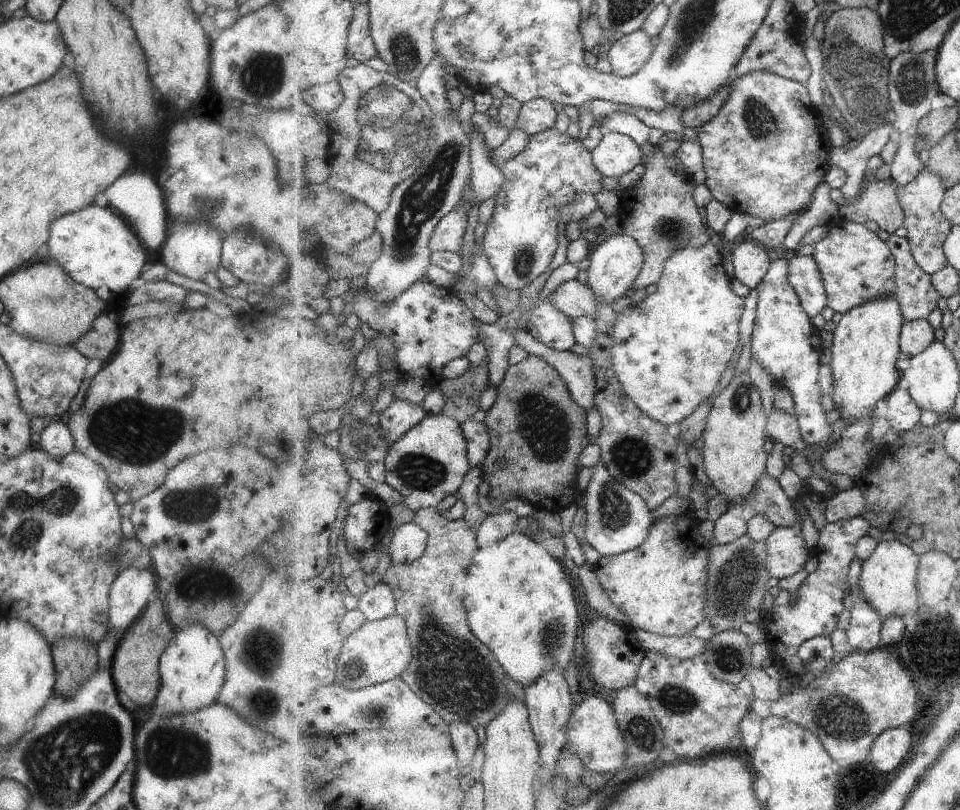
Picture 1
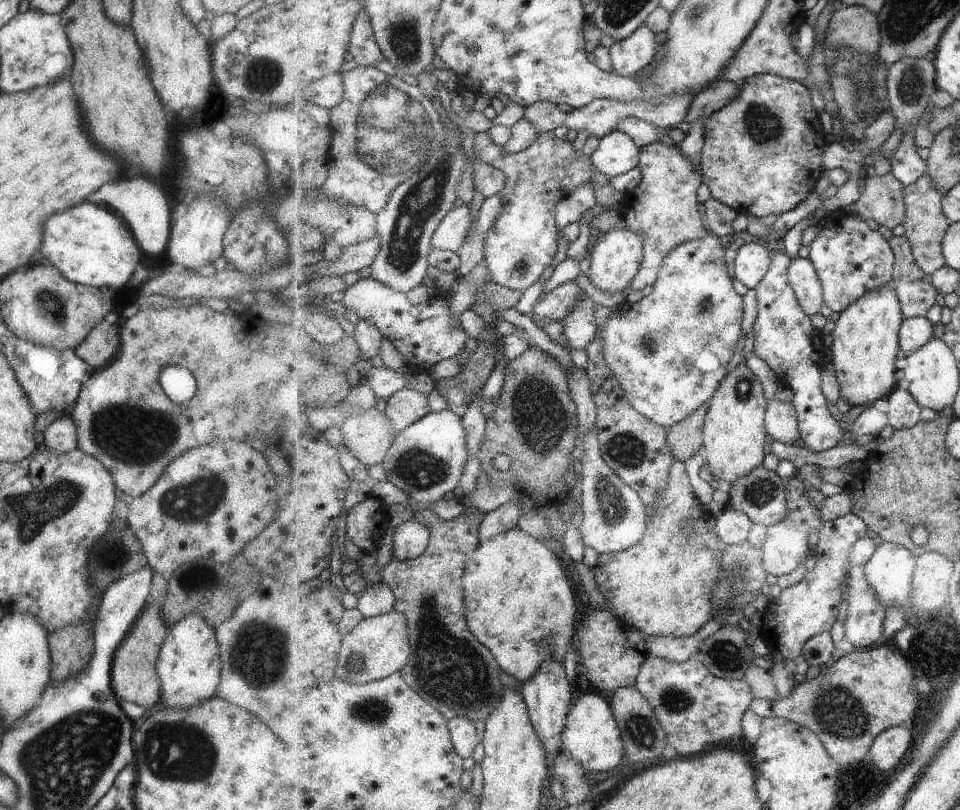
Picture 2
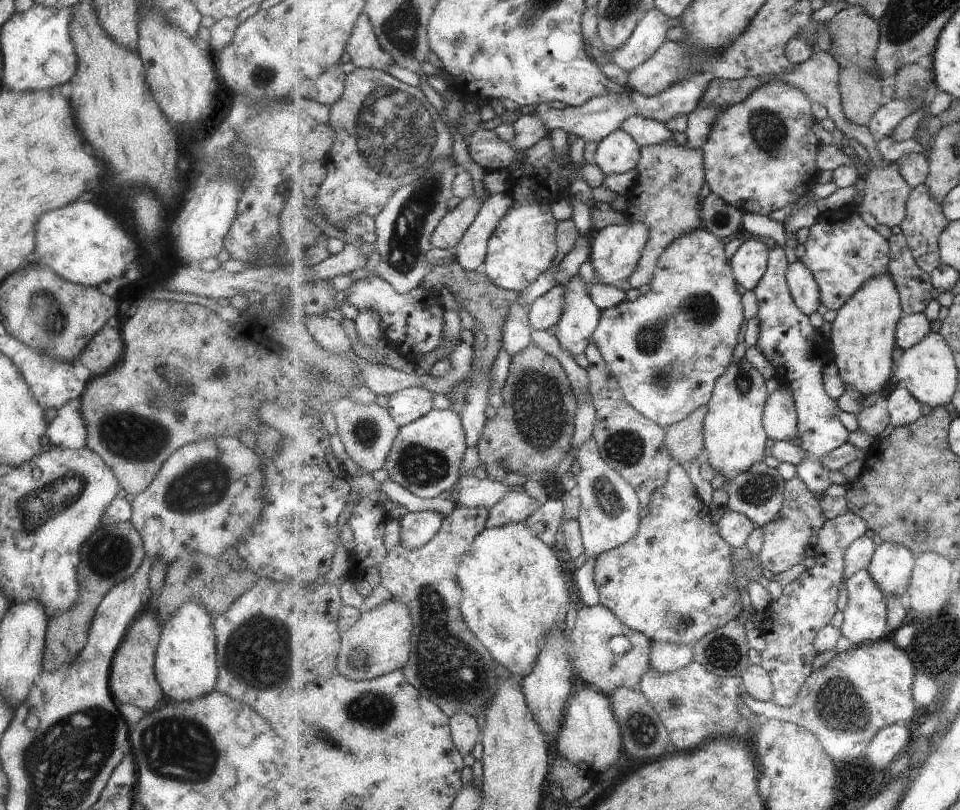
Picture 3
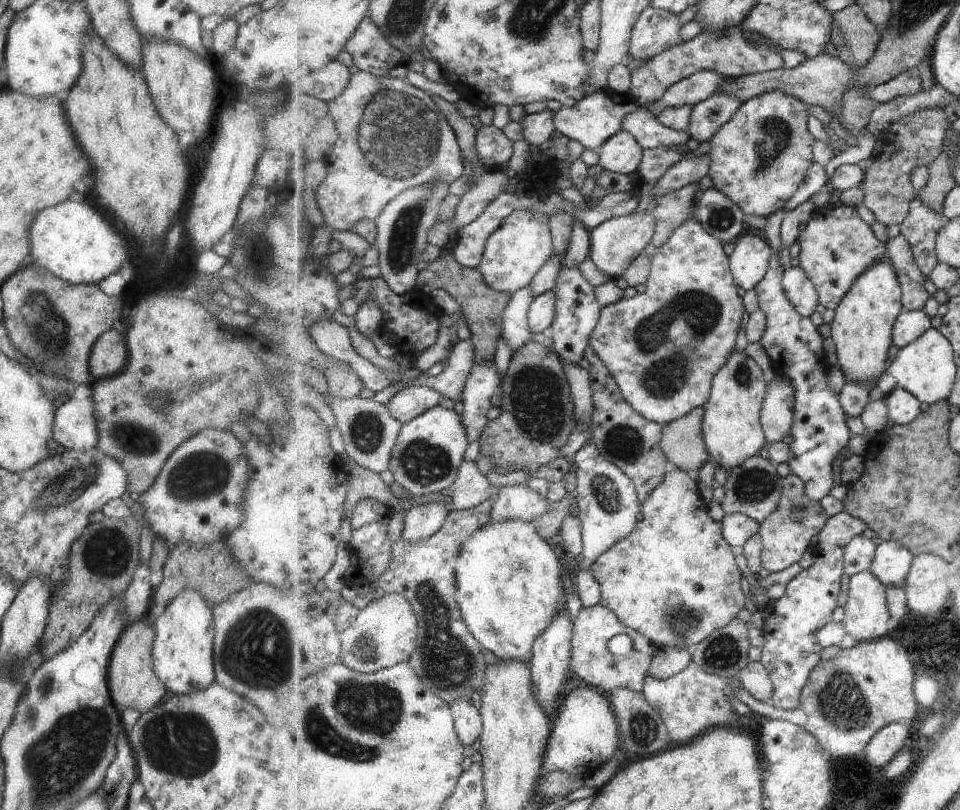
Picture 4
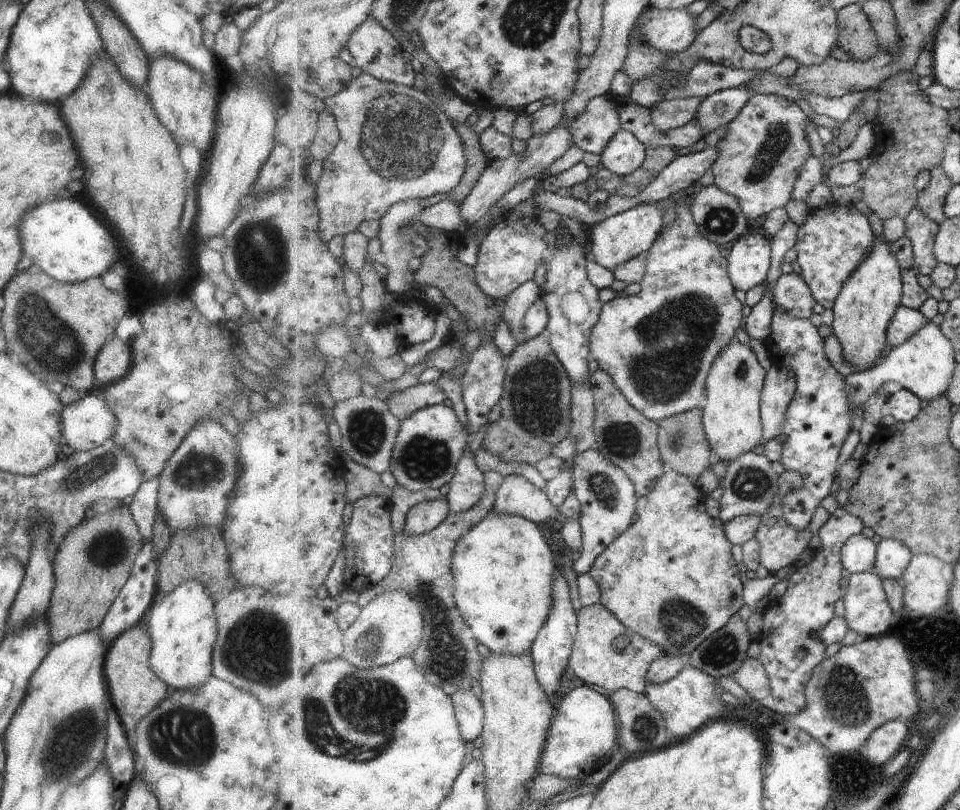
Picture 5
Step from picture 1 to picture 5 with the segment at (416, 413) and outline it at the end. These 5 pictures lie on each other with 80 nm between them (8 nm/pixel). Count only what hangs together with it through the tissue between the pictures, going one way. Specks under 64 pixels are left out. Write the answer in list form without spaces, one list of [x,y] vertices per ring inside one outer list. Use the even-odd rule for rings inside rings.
[[[420,381],[418,385],[405,389],[399,396],[388,398],[387,404],[391,412],[403,421],[417,410],[443,404],[447,398],[449,398],[447,392],[441,386],[437,386],[435,381],[431,383]]]

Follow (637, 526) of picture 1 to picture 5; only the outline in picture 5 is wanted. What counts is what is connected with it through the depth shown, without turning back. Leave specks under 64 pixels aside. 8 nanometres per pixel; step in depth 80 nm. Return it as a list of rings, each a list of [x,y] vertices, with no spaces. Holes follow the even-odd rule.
[[[596,447],[579,454],[579,458],[573,462],[574,494],[582,507],[582,516],[578,522],[582,527],[584,545],[581,558],[573,562],[573,570],[577,575],[583,575],[593,569],[595,560],[633,524],[638,496],[627,472]]]

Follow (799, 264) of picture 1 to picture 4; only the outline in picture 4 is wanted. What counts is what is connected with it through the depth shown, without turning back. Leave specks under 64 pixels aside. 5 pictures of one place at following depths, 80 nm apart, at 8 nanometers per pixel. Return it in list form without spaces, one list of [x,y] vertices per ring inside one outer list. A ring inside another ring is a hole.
[[[800,266],[786,270],[783,274],[783,288],[789,302],[801,316],[810,317],[817,312],[815,308],[820,304],[818,291],[815,290],[814,283],[807,278],[806,271]]]

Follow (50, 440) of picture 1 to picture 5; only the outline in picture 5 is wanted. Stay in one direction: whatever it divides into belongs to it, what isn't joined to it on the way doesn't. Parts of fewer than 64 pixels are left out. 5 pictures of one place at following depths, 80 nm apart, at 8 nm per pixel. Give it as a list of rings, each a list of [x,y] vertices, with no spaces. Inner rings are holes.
[[[87,392],[61,410],[61,439],[73,451],[87,451],[110,443],[117,428],[117,418],[109,410],[103,392]]]

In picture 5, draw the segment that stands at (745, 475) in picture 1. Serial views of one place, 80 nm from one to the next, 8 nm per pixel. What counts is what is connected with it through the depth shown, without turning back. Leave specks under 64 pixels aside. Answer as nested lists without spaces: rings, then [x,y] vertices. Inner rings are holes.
[[[737,339],[715,360],[707,378],[707,407],[702,417],[715,459],[725,462],[737,460],[741,454],[755,450],[764,442],[760,407],[765,382],[765,368],[759,364],[755,352]]]

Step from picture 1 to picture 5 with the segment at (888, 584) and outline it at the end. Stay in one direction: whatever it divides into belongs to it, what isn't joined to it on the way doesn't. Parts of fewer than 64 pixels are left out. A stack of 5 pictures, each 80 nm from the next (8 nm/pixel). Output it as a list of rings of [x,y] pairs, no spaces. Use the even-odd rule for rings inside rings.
[[[883,539],[878,544],[877,562],[873,571],[881,578],[899,580],[913,560],[913,552],[896,539]]]

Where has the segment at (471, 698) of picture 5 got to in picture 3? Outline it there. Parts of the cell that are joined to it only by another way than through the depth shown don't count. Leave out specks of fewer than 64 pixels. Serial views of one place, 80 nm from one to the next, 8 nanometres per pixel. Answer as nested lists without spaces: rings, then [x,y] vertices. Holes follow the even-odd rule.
[[[459,710],[451,719],[453,741],[463,756],[471,755],[475,744],[482,738],[483,728],[479,728],[476,719],[477,716],[473,716],[473,712],[469,714],[465,710]]]

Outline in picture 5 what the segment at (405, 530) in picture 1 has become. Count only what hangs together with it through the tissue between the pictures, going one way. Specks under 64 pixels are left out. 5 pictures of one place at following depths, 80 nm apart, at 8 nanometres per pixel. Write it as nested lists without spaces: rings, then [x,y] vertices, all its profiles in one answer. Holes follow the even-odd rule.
[[[447,500],[420,503],[407,514],[406,532],[426,534],[443,524],[450,514]]]

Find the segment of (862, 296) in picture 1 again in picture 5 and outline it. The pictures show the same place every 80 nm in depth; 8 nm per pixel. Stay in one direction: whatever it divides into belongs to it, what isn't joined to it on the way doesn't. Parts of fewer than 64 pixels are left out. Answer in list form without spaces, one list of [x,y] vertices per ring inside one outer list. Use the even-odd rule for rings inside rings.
[[[831,204],[827,209],[810,210],[804,224],[799,227],[797,261],[801,268],[800,275],[810,286],[815,301],[825,309],[834,309],[835,302],[843,290],[843,284],[851,274],[863,264],[867,254],[873,248],[875,234],[870,219],[850,204]]]

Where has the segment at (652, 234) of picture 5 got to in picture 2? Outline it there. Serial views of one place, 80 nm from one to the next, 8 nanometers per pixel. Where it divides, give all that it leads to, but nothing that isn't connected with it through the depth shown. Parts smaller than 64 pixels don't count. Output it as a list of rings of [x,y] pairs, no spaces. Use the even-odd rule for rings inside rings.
[[[613,228],[606,234],[598,234],[598,239],[591,252],[591,265],[587,276],[601,290],[623,292],[627,286],[632,285],[635,276],[642,269],[644,252],[645,235],[643,235],[643,232]]]

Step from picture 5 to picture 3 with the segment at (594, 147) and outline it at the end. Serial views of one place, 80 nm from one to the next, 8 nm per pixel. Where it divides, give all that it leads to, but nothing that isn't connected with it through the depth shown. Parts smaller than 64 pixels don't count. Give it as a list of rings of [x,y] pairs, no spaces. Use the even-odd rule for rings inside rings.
[[[695,73],[656,97],[645,97],[637,92],[630,94],[627,94],[627,92],[625,94],[601,94],[601,96],[595,96],[591,100],[587,100],[583,106],[565,107],[563,110],[555,110],[548,103],[535,105],[535,112],[532,114],[541,116],[543,122],[549,126],[549,131],[561,129],[566,134],[572,134],[585,140],[586,144],[589,144],[589,142],[599,144],[613,132],[622,129],[622,125],[634,115],[653,118],[653,120],[663,122],[663,124],[669,122],[671,118],[679,116],[679,114],[689,116],[691,112],[698,108],[699,102],[709,92],[709,86],[715,79],[716,77],[711,73]]]

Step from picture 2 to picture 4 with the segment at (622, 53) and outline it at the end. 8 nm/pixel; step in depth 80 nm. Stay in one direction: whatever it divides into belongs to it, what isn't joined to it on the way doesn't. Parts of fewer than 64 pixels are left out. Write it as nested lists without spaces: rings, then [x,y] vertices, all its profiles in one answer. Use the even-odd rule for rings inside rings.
[[[654,6],[647,8],[635,24],[628,60],[650,60],[673,46],[683,44],[685,41],[679,36],[683,25],[679,24],[678,16]]]

